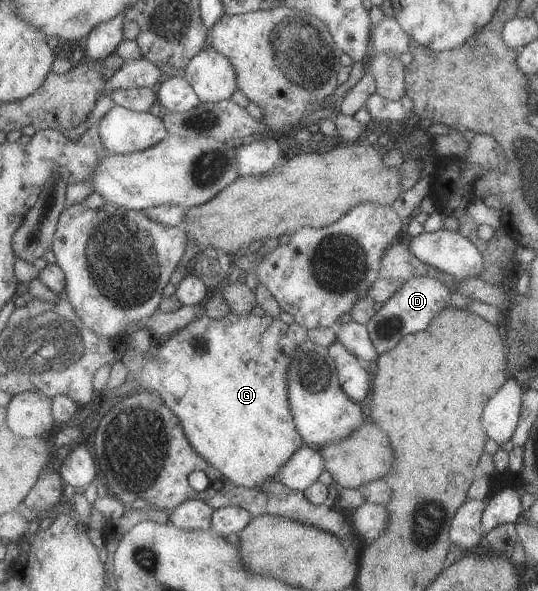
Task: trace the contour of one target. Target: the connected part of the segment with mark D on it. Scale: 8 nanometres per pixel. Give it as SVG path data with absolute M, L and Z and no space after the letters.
M413 274L411 278L403 280L399 289L385 303L377 306L376 312L365 325L376 354L390 350L405 334L426 330L431 320L450 305L451 294L444 283L428 275Z

